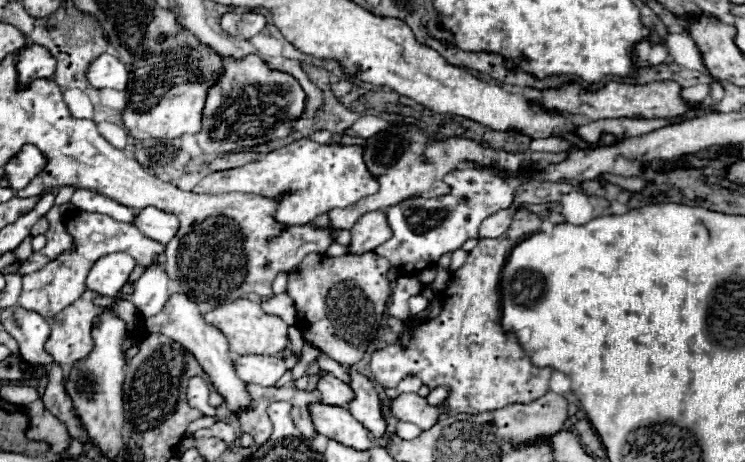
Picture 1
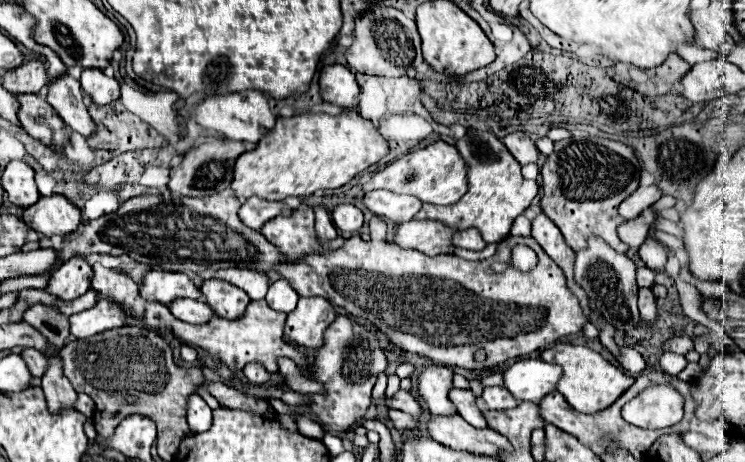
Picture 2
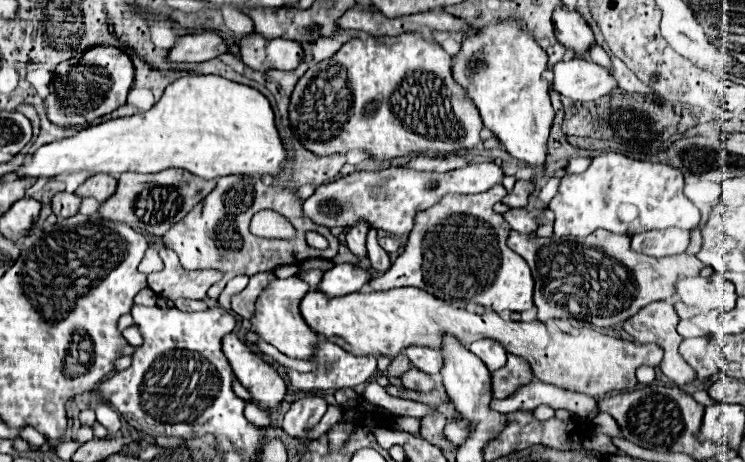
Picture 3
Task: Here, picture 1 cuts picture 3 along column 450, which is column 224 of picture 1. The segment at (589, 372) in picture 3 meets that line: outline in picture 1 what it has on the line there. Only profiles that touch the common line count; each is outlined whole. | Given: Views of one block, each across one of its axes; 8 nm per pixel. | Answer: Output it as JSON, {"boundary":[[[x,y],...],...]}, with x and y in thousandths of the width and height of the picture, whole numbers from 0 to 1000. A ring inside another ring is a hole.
{"boundary":[[[322,645],[317,654],[306,654],[295,667],[287,667],[274,688],[277,688],[279,701],[290,706],[306,732],[306,749],[309,749],[311,766],[319,766],[319,771],[360,766],[360,771],[368,771],[387,749],[387,723],[384,723],[387,701],[379,697],[376,688],[370,688],[370,684],[354,680],[346,654]]]}

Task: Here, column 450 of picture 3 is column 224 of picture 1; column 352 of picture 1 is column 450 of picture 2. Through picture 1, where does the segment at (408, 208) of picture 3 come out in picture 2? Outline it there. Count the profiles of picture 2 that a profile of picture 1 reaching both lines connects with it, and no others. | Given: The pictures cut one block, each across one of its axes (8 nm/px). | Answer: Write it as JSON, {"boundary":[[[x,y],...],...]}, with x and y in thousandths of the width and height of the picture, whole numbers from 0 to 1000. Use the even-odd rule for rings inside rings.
{"boundary":[[[588,303],[566,325],[556,325],[550,333],[545,333],[542,342],[529,346],[515,368],[507,368],[494,394],[489,394],[489,416],[515,407],[515,411],[523,411],[532,420],[558,424],[566,437],[601,446],[601,442],[615,437],[615,429],[620,429],[620,420],[626,420],[626,403],[628,403],[626,359],[623,359],[623,346],[617,342],[615,325],[609,316]]]}

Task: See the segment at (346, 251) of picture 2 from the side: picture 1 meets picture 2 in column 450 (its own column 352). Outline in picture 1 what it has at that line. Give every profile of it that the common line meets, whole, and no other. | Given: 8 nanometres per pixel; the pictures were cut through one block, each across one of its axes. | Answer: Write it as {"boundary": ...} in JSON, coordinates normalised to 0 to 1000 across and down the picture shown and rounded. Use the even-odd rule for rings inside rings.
{"boundary":[[[502,545],[475,554],[451,554],[443,558],[438,550],[413,550],[400,576],[395,576],[387,589],[387,628],[384,636],[392,645],[395,667],[397,667],[397,710],[405,719],[405,732],[427,753],[430,762],[440,766],[446,779],[451,779],[459,792],[472,792],[489,775],[489,762],[494,745],[505,732],[502,723],[507,719],[507,706],[513,697],[518,654],[526,636],[526,610],[521,606],[521,584],[526,571],[518,558],[505,554]]]}

